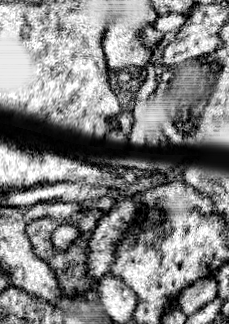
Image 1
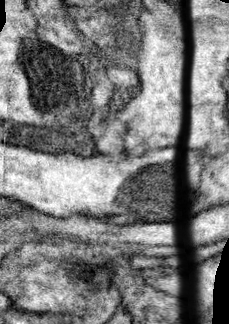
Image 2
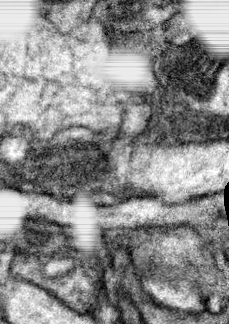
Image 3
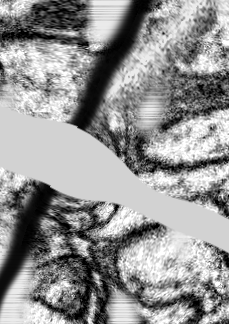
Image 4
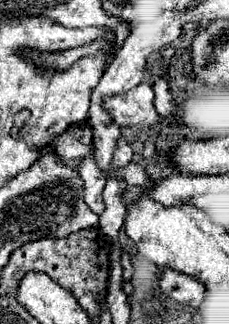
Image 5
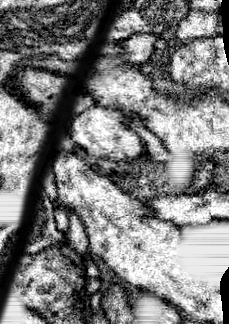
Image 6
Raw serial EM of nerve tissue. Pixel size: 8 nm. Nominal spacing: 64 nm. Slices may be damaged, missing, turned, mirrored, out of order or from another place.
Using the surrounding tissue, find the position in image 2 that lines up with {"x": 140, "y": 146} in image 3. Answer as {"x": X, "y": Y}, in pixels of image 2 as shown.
{"x": 98, "y": 166}

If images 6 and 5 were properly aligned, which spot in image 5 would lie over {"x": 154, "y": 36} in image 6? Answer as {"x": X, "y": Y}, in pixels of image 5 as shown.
{"x": 182, "y": 18}

